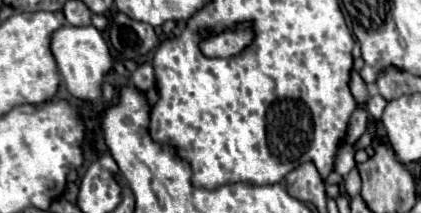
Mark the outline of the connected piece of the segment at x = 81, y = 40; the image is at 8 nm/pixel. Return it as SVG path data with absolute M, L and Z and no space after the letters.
M63 24L61 28L57 28L51 36L51 52L57 60L59 72L65 78L67 90L75 98L89 100L89 102L95 102L97 98L101 98L101 82L103 82L103 76L113 66L113 60L111 60L107 42L103 40L101 32L93 24L89 24L89 26Z

